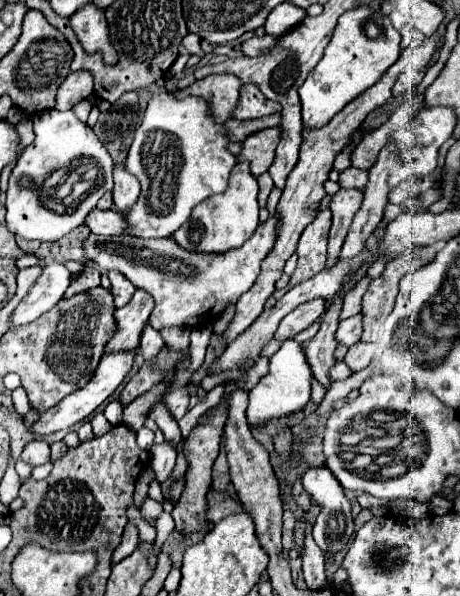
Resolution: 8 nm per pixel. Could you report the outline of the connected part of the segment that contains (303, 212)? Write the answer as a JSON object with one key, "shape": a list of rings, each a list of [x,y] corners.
{"shape":[[[434,32],[432,36],[428,36],[418,48],[406,48],[402,50],[400,58],[382,74],[382,78],[370,86],[366,92],[362,92],[360,96],[356,96],[348,106],[344,106],[326,126],[316,128],[316,130],[306,130],[304,132],[304,142],[302,142],[302,156],[298,160],[298,166],[294,166],[294,170],[288,174],[286,186],[282,190],[282,198],[278,204],[278,212],[282,214],[282,226],[278,226],[278,242],[274,244],[274,250],[264,258],[262,262],[262,272],[258,276],[258,280],[254,282],[254,286],[242,294],[242,298],[236,302],[236,314],[232,318],[232,322],[228,324],[228,328],[222,332],[222,340],[226,342],[226,346],[238,338],[238,334],[242,334],[246,328],[250,328],[250,324],[254,324],[254,320],[262,314],[266,300],[270,298],[270,294],[274,292],[274,282],[282,276],[282,268],[284,262],[294,254],[298,238],[302,234],[302,230],[316,218],[318,208],[320,208],[320,200],[322,196],[326,196],[324,192],[324,182],[328,180],[328,174],[332,170],[332,162],[334,158],[352,142],[352,134],[360,128],[360,124],[366,120],[366,116],[376,110],[378,106],[382,106],[386,100],[390,100],[392,94],[392,86],[398,78],[400,70],[408,70],[408,68],[416,68],[422,70],[430,58],[434,56],[434,52],[440,46],[440,36]]]}

